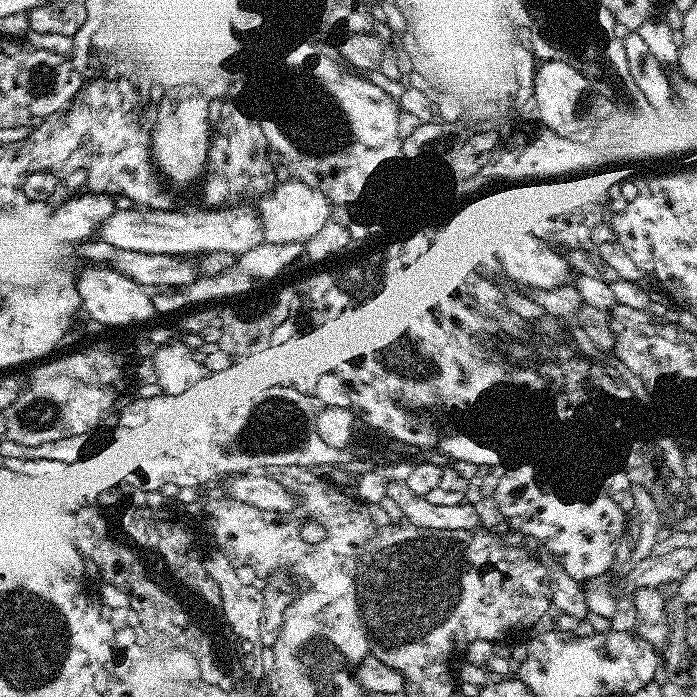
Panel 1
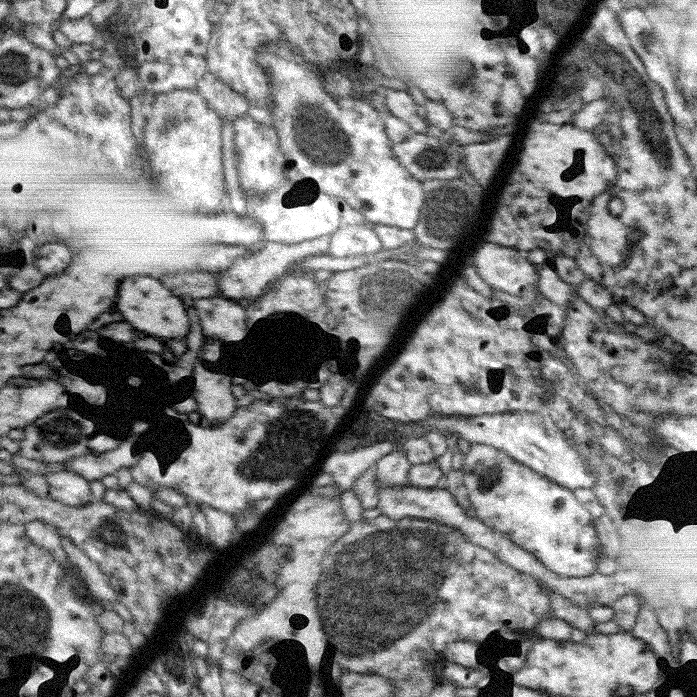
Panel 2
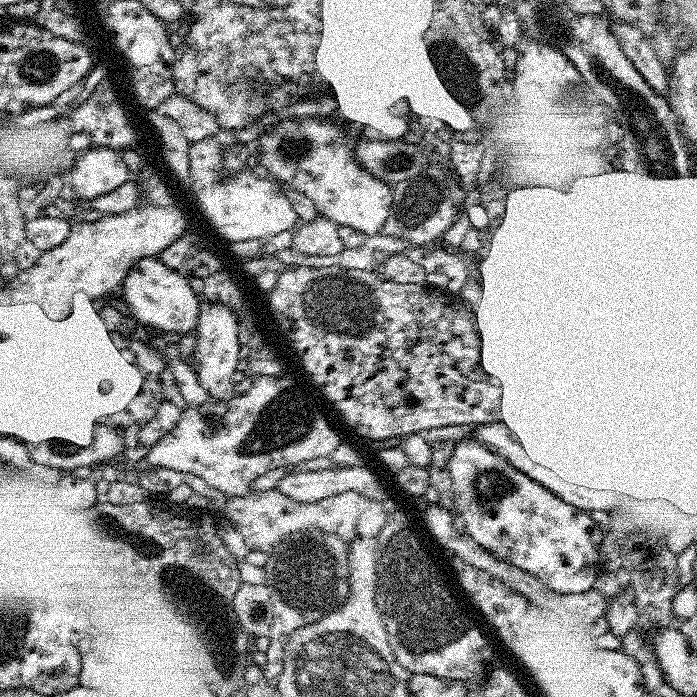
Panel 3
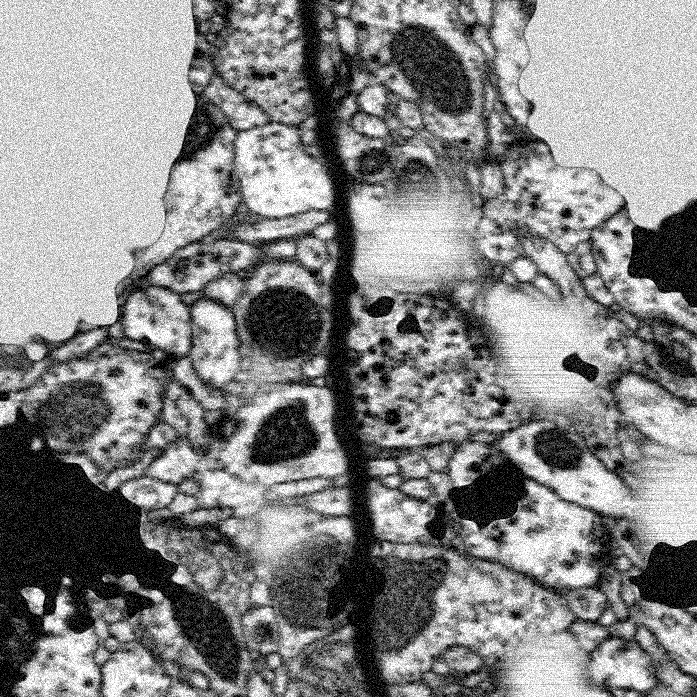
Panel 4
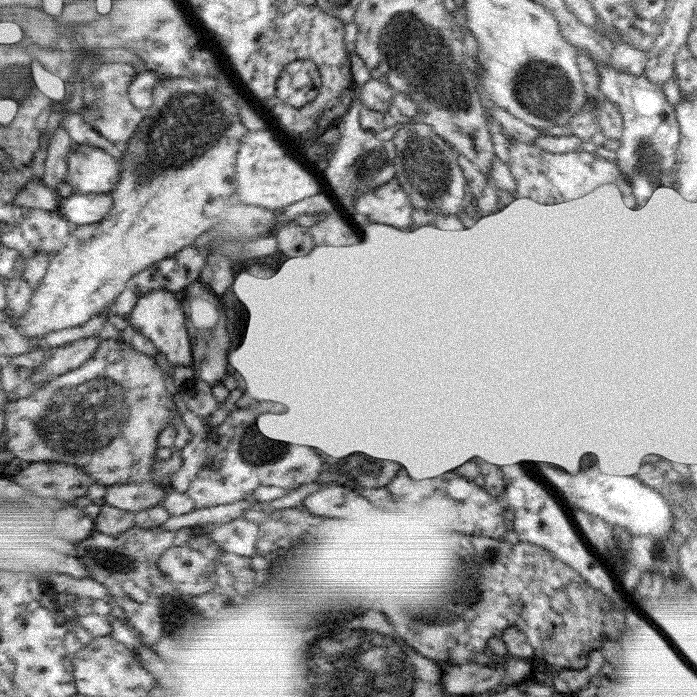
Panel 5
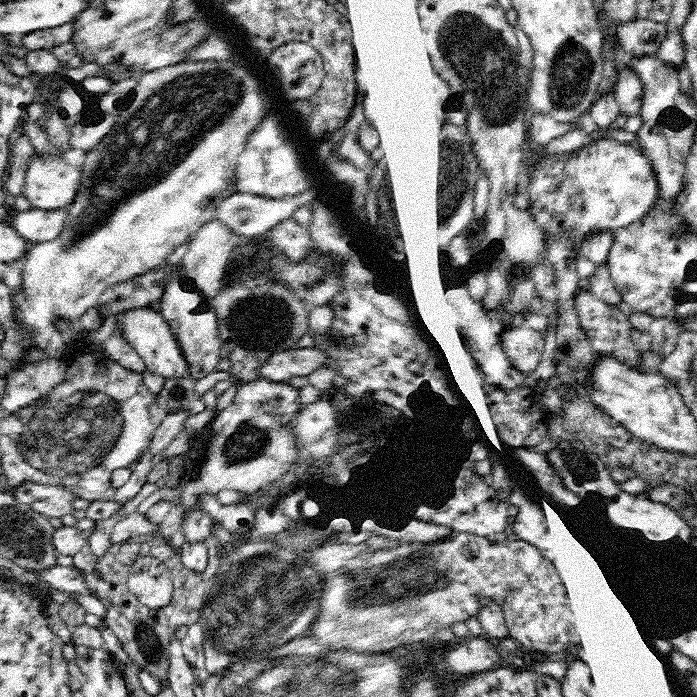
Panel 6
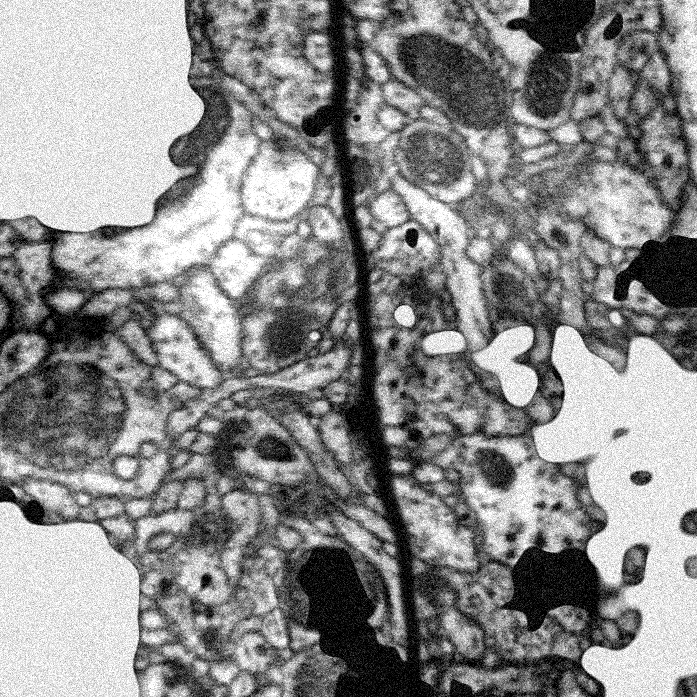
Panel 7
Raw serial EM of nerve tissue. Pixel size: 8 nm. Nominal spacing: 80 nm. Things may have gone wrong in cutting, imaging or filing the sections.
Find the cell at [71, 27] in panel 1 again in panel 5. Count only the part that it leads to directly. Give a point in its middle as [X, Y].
[78, 12]

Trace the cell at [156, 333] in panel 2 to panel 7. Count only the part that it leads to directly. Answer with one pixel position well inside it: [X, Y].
[178, 348]

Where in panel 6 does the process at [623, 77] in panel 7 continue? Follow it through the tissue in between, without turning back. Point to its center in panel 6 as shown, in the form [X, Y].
[629, 94]

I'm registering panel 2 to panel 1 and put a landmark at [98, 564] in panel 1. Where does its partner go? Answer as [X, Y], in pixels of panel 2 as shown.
[90, 558]

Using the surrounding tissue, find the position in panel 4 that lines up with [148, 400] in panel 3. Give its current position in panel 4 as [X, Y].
[136, 414]

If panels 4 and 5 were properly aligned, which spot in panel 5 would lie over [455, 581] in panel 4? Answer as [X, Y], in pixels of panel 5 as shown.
[506, 563]

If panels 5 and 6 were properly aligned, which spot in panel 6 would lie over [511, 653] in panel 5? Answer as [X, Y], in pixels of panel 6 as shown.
[488, 635]

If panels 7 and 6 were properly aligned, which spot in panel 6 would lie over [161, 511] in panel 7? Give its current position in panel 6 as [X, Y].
[135, 519]

